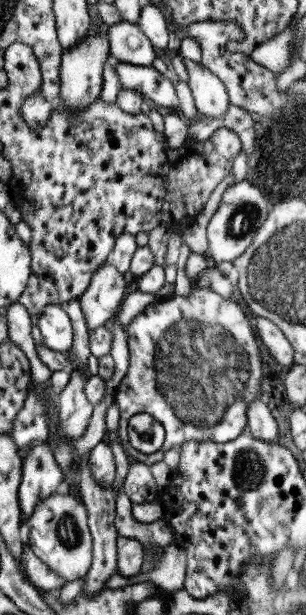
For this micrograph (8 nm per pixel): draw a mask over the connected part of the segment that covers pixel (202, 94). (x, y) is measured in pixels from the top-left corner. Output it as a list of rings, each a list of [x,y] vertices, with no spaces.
[[[183,59],[188,74],[187,86],[191,91],[197,112],[201,116],[222,117],[229,106],[222,82],[201,64]]]

